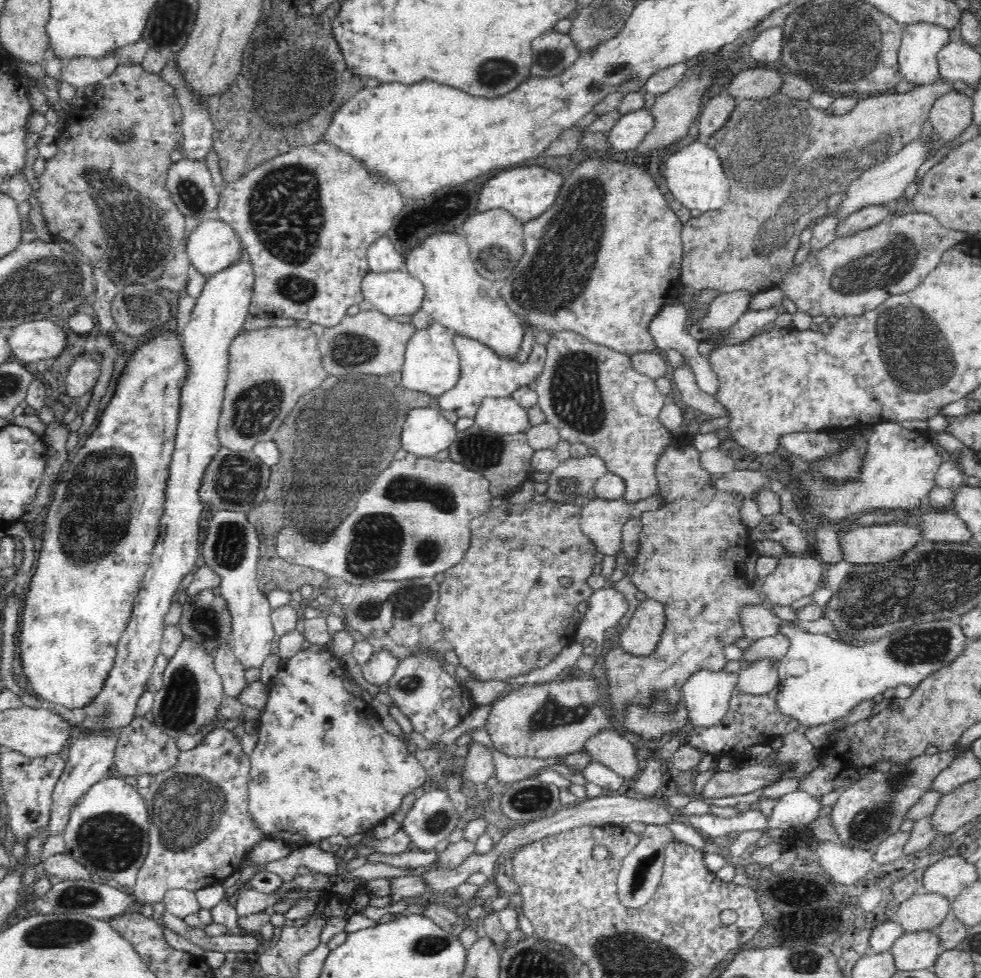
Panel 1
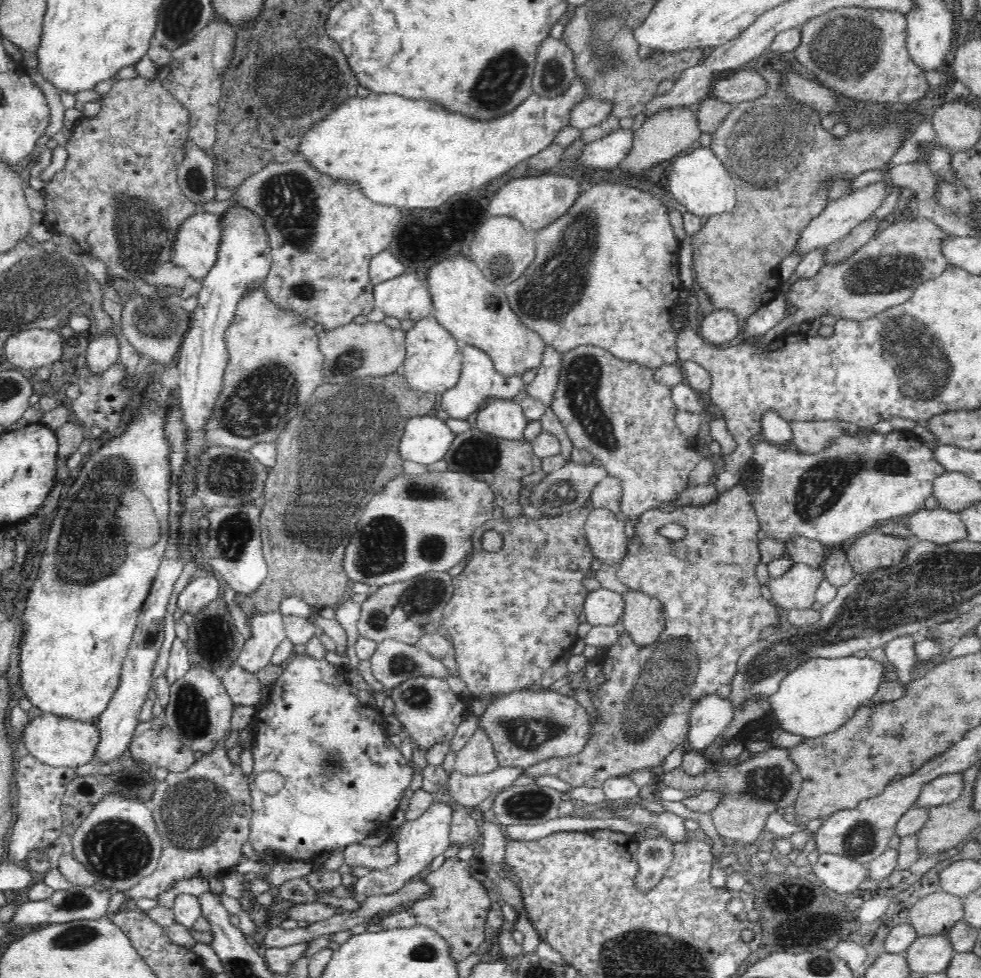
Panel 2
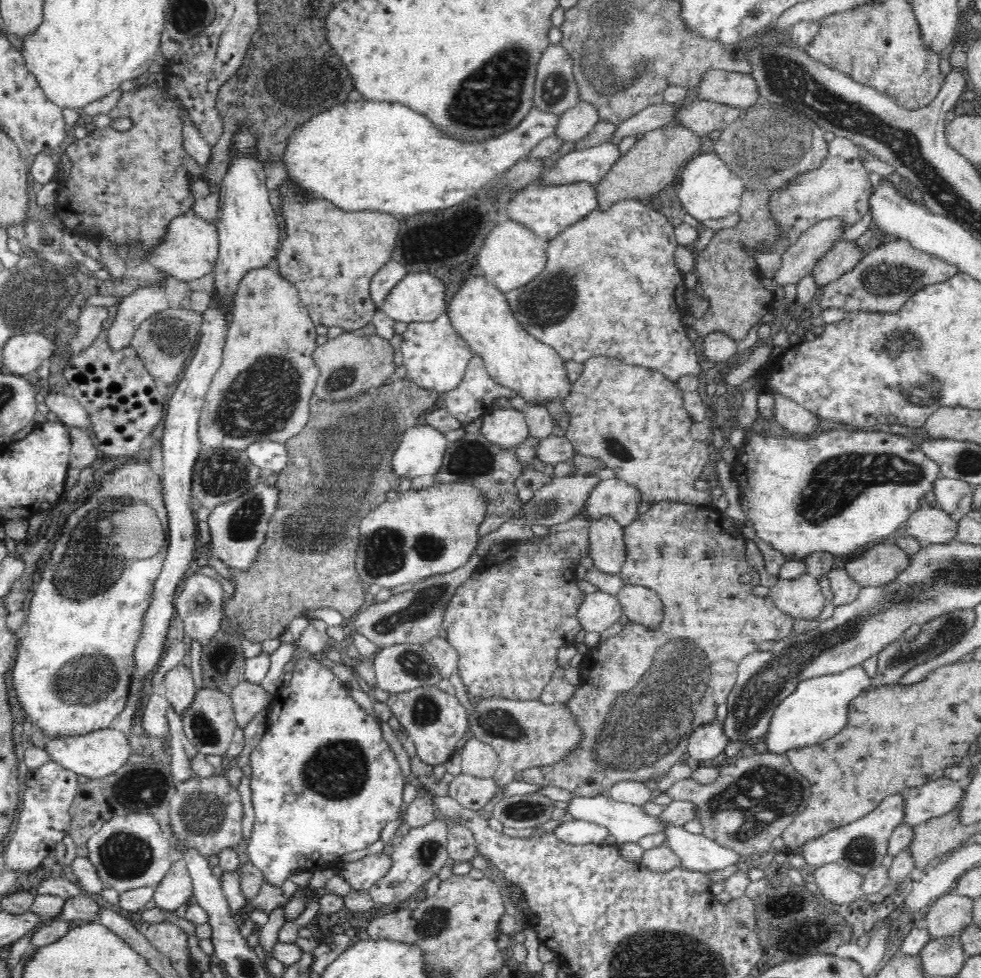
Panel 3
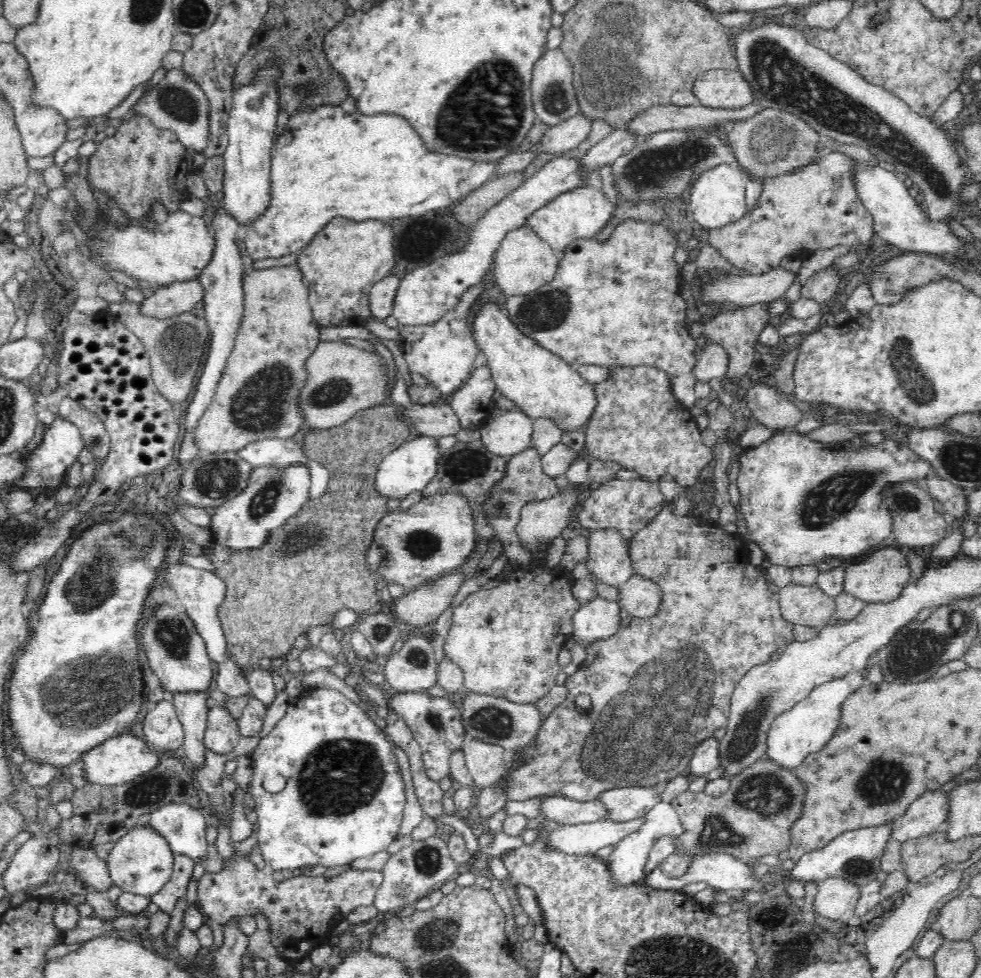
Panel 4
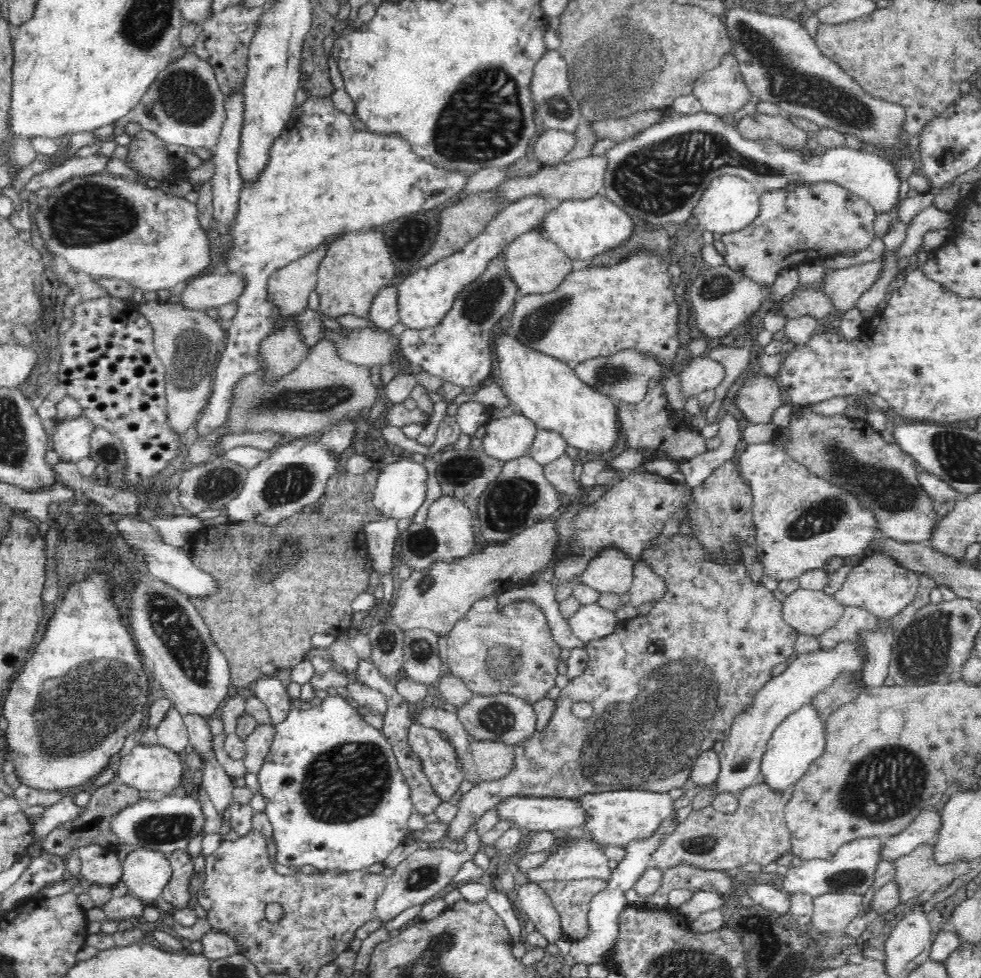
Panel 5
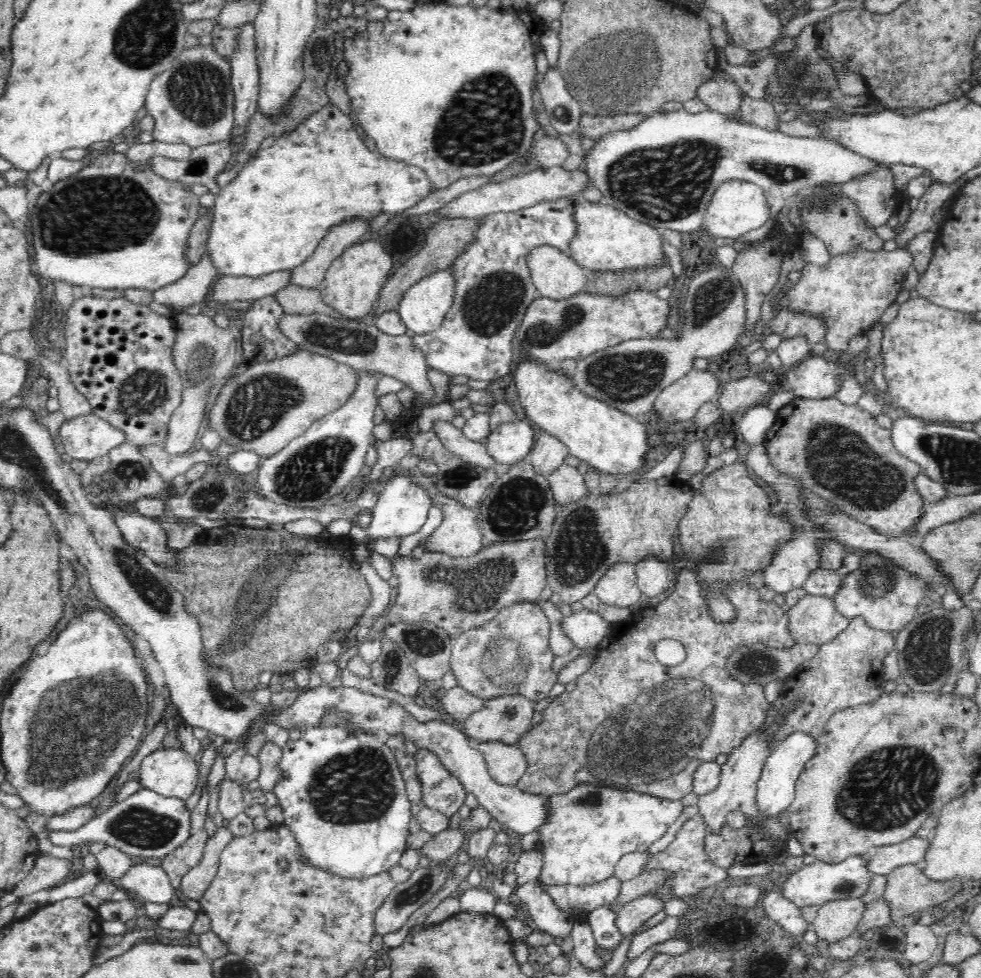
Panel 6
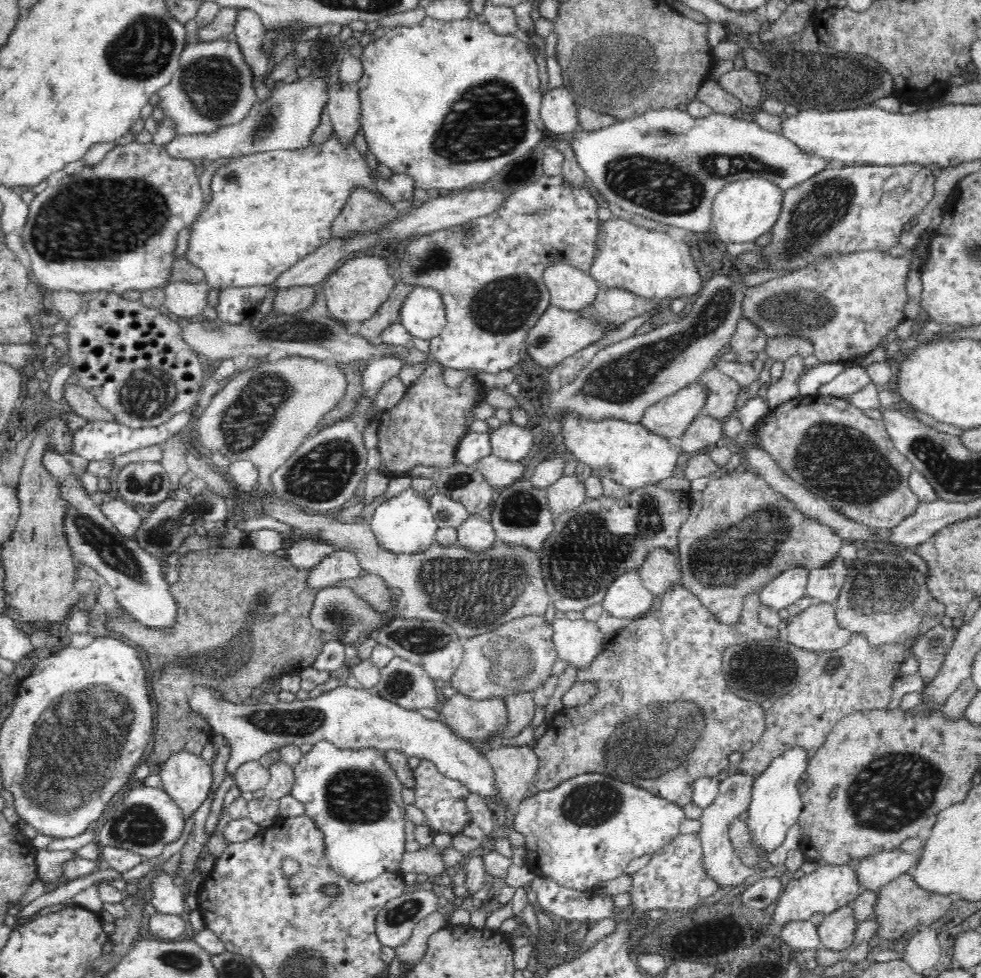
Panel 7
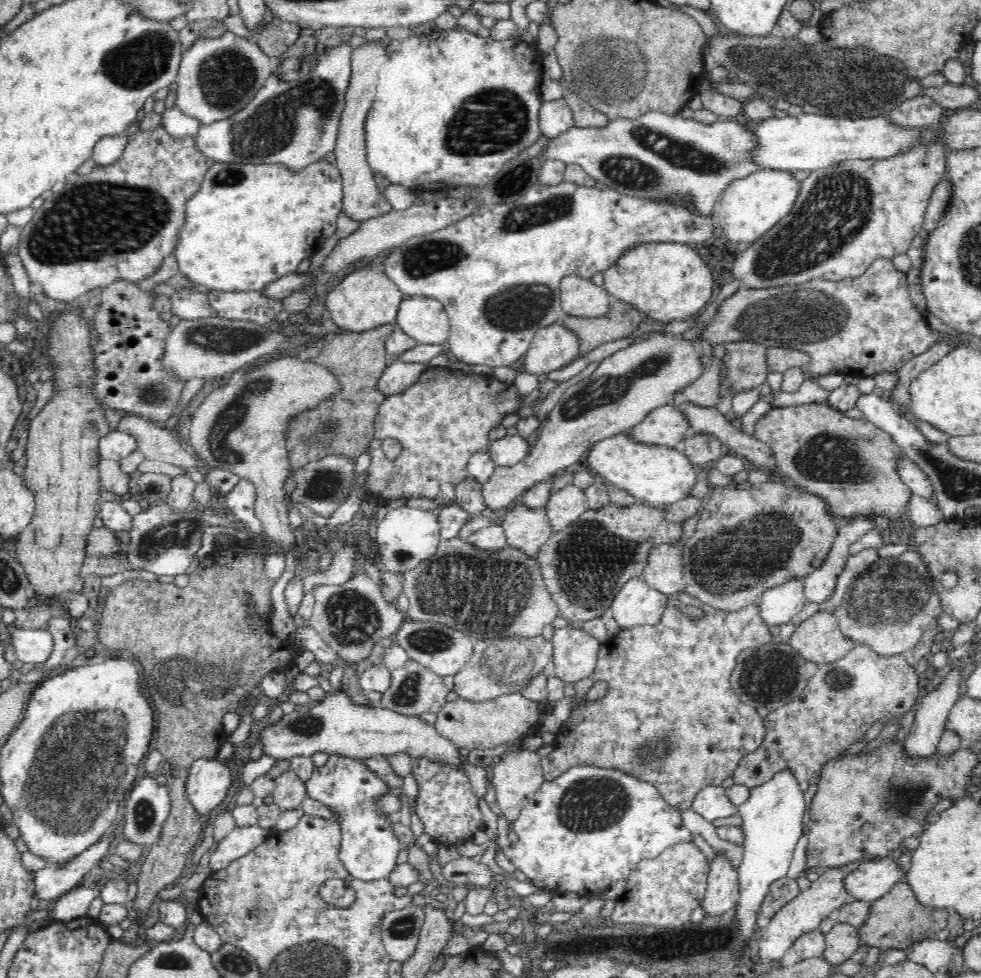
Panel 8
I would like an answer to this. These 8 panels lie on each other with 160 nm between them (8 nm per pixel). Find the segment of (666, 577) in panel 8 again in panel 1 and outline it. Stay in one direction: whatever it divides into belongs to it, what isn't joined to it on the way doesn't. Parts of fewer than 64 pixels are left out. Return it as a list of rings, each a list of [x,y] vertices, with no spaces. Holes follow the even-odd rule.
[[[653,598],[640,602],[628,626],[620,634],[619,646],[632,656],[654,654],[666,625],[663,604]]]

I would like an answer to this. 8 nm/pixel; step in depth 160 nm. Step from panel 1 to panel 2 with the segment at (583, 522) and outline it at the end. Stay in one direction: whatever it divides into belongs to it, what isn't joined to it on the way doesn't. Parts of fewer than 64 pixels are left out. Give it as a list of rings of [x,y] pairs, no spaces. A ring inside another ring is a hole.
[[[703,482],[702,484],[688,484],[673,499],[658,503],[655,506],[660,512],[674,512],[681,506],[700,506],[707,505],[716,500],[719,496],[718,488],[714,482]],[[588,507],[586,515],[583,531],[593,555],[602,564],[618,565],[627,554],[622,515],[608,510],[608,507]]]

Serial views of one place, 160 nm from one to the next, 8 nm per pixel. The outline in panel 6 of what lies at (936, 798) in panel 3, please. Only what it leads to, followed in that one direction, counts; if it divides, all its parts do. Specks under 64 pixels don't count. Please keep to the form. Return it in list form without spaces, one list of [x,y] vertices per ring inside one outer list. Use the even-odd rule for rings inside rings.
[[[912,835],[898,844],[875,847],[868,855],[870,871],[887,875],[893,868],[906,863],[922,865],[930,844],[928,838]]]

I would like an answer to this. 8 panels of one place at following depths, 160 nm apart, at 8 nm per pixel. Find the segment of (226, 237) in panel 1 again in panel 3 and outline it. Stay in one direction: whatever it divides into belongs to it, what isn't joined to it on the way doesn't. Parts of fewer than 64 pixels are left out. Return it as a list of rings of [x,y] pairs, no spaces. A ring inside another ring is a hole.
[[[190,212],[188,215],[173,219],[165,241],[158,244],[156,249],[150,250],[150,253],[146,255],[146,260],[156,268],[162,269],[166,276],[173,276],[188,282],[210,274],[214,268],[218,247],[219,238],[215,222],[209,222]]]

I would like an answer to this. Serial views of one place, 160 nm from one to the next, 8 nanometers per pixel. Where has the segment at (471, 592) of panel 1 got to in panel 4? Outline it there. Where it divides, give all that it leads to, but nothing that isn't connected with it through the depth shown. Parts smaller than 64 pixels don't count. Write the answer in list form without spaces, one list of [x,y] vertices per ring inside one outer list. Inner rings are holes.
[[[509,562],[506,566],[510,566],[510,570],[503,570],[485,589],[472,592],[453,608],[448,636],[441,643],[444,654],[462,669],[463,686],[471,693],[535,704],[556,685],[556,676],[561,672],[556,655],[573,638],[573,617],[581,604],[573,596],[573,579],[566,570],[558,566],[547,568],[543,562],[523,565]]]

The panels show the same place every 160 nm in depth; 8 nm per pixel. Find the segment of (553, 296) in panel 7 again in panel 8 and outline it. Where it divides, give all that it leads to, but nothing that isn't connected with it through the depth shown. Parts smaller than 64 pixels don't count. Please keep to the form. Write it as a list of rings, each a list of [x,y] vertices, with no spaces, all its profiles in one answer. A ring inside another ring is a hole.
[[[574,273],[562,276],[557,288],[560,309],[569,316],[588,318],[605,315],[613,300],[598,280]]]

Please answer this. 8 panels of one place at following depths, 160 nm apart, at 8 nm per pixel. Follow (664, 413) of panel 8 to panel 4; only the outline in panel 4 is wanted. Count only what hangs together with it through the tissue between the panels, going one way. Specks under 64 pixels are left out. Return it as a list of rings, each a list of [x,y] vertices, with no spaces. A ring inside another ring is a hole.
[[[708,341],[698,355],[694,375],[700,381],[706,382],[710,382],[713,378],[722,378],[726,374],[729,362],[730,358],[726,348],[718,343]]]

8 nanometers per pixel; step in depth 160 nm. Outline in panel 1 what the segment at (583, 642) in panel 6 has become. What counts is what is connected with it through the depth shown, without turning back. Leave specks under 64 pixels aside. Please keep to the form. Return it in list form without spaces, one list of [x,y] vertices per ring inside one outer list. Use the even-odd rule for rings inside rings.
[[[610,586],[594,591],[587,605],[586,614],[576,632],[576,641],[584,642],[584,638],[590,638],[593,643],[603,638],[606,630],[614,628],[628,612],[624,594]]]

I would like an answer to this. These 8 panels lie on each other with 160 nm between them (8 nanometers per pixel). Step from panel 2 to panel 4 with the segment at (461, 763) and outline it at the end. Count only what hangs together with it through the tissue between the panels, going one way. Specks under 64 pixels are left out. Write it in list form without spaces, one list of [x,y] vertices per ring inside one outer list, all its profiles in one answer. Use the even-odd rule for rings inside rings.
[[[473,739],[461,747],[466,768],[478,787],[483,789],[501,778],[505,771],[504,750],[501,746]]]

